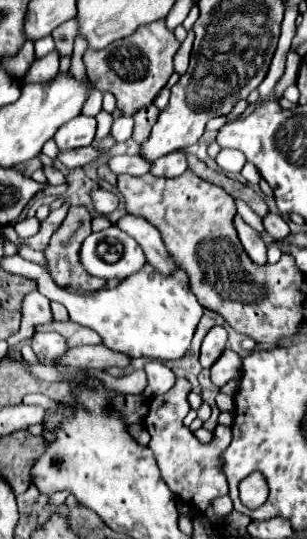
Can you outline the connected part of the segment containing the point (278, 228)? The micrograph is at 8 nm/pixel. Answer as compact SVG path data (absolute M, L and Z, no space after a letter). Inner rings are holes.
M268 214L268 218L264 218L264 226L276 240L286 240L290 236L290 226L280 214Z

